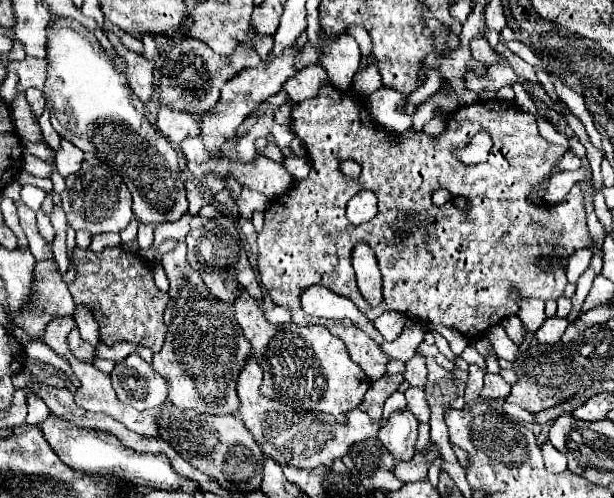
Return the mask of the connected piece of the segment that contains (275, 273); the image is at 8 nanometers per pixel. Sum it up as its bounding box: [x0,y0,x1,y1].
[258,84,594,380]

